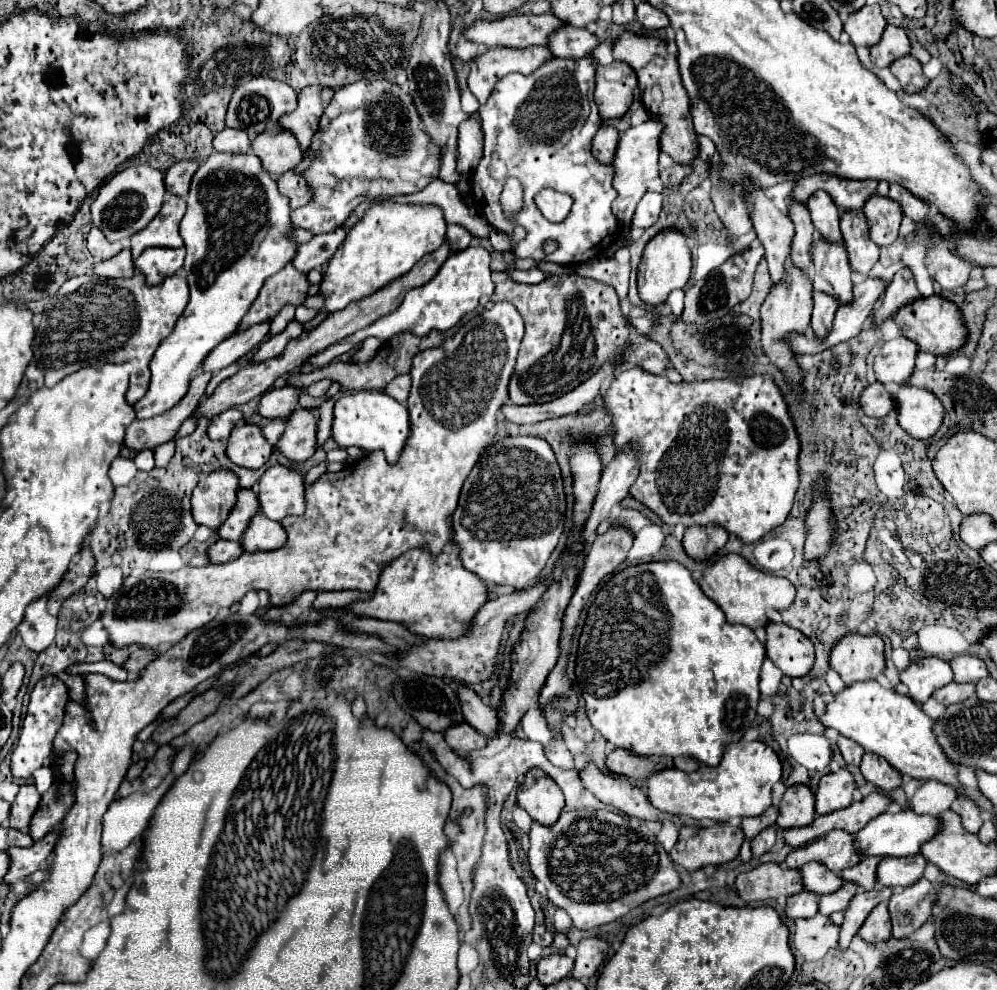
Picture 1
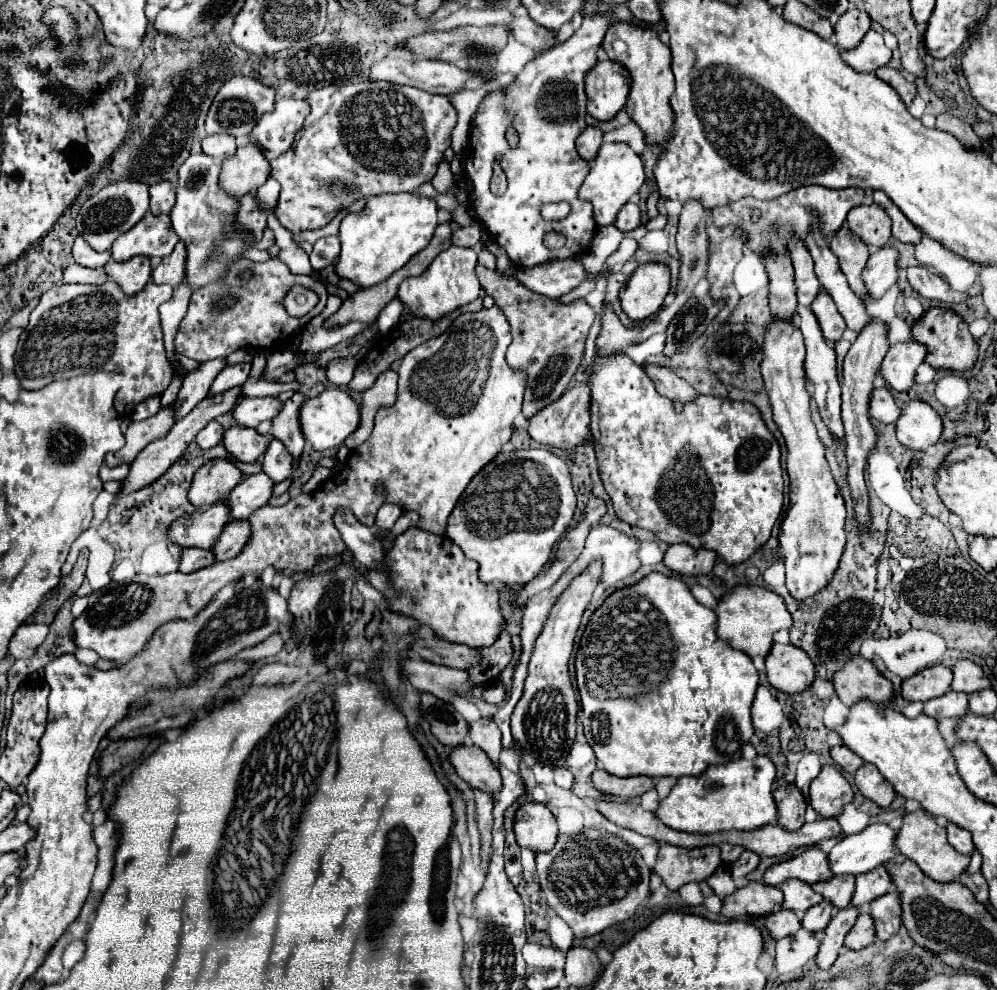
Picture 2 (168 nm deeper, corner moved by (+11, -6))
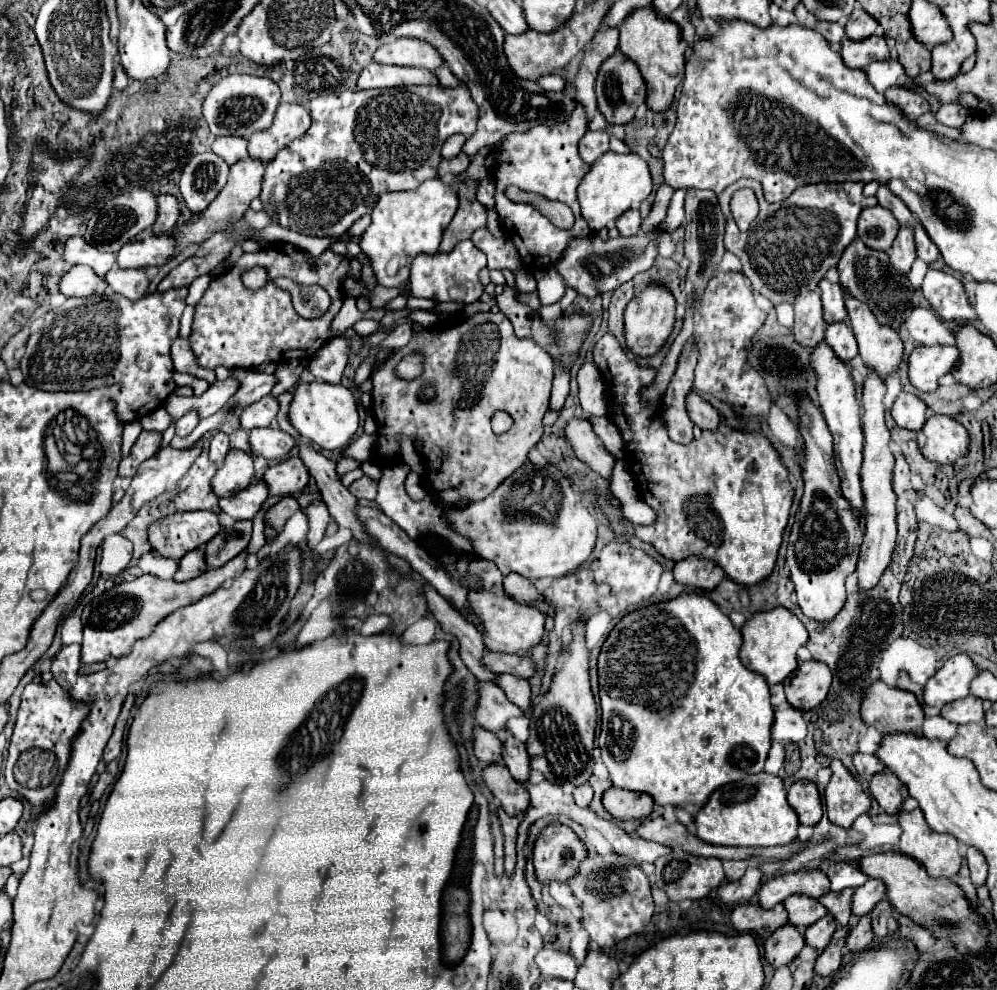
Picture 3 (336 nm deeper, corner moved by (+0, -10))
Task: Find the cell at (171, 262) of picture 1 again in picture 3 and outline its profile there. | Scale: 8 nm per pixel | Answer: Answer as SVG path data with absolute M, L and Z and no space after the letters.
M117 266L105 276L105 282L113 288L113 292L123 294L129 300L143 298L149 286L149 278L145 276L145 270L123 270Z

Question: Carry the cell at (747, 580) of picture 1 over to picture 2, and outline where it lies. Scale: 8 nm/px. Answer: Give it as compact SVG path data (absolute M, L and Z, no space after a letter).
M736 584L728 592L724 592L722 598L718 600L716 616L718 616L718 628L716 628L718 638L726 640L732 648L746 652L752 658L766 656L770 652L772 632L782 630L782 628L788 630L792 626L792 616L786 610L784 598L762 586Z

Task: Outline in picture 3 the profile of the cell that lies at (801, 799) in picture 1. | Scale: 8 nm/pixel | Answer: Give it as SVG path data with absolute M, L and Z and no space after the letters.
M799 780L789 788L787 794L789 804L799 816L799 822L805 826L815 826L823 816L823 806L819 798L819 790L809 780Z

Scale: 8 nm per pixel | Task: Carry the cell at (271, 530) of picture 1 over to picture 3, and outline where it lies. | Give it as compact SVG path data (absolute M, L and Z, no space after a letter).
M239 520L229 528L223 528L211 542L205 546L207 566L219 568L237 554L241 554L251 540L251 520Z

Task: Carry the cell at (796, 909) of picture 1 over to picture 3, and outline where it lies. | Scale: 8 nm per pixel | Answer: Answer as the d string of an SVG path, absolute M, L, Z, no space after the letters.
M785 924L783 928L775 930L767 940L765 940L765 960L773 966L773 968L781 968L791 964L801 948L805 946L805 938L803 934L795 928Z

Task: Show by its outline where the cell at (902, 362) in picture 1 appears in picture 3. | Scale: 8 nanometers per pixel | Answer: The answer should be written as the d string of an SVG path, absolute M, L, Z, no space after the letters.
M917 346L909 356L909 380L923 392L933 392L939 378L959 362L957 346Z

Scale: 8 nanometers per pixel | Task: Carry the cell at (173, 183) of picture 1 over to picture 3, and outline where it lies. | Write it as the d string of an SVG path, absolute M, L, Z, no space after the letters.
M161 194L161 196L157 196L157 204L159 204L159 216L153 224L153 232L155 234L171 232L179 218L179 202L171 194Z

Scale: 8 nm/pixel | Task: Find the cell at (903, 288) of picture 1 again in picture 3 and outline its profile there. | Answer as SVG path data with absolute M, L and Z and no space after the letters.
M869 372L869 376L865 380L865 394L863 394L865 450L863 450L863 468L861 468L863 494L865 494L865 506L867 506L867 516L865 516L867 534L865 534L861 554L859 554L859 564L855 570L859 590L871 590L879 582L879 578L883 576L883 572L887 570L887 566L891 562L895 542L897 542L897 510L895 510L897 496L891 486L895 458L889 450L889 430L883 420L883 414L885 414L883 396L885 396L885 382L875 372Z

